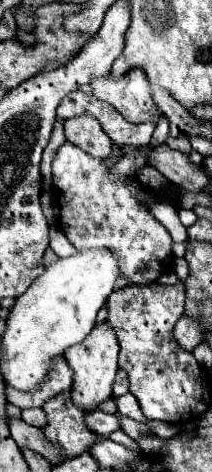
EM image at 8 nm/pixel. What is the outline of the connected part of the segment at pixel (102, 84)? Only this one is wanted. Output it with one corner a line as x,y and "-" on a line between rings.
140,68
130,70
118,80
112,80
110,76
96,78
92,88
98,100
112,104
128,122
158,124
158,106
154,106
150,96
150,82

